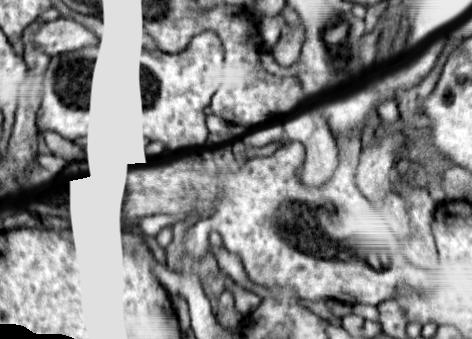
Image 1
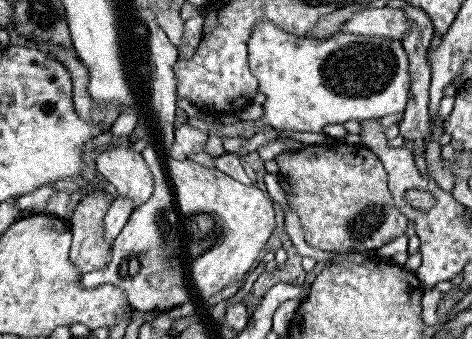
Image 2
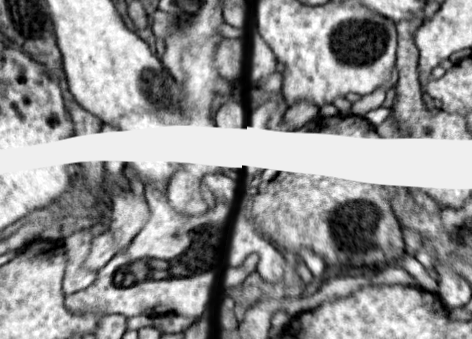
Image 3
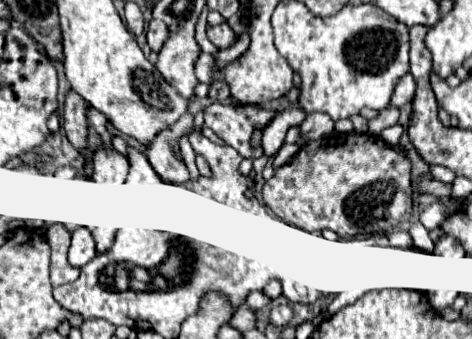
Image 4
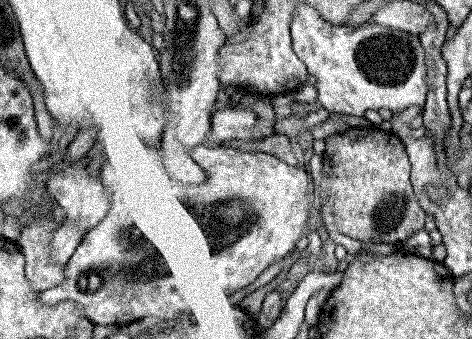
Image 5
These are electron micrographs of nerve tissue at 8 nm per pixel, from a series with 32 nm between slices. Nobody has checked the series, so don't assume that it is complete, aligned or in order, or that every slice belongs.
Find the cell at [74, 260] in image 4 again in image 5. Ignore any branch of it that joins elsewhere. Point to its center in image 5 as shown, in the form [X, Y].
[66, 240]

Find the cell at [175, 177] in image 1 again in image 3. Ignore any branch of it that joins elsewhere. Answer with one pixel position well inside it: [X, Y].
[324, 195]

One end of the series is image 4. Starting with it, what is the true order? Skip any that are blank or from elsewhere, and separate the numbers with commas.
4, 3, 1, 5, 2

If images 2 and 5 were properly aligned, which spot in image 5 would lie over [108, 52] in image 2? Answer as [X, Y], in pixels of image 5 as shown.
[58, 69]

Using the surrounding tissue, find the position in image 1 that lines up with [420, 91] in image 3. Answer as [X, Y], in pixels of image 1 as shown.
[9, 136]

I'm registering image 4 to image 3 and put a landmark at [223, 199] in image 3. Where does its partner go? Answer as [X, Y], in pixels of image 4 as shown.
[206, 167]

